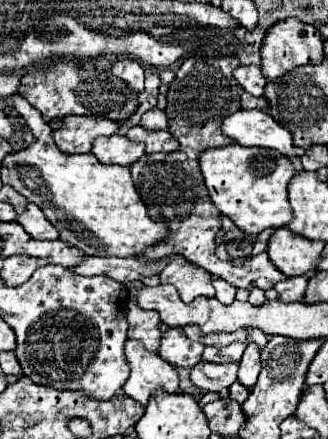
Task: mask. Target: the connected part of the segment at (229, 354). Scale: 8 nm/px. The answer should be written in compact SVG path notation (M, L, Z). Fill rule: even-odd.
M250 338L246 342L234 342L234 344L224 346L224 348L206 346L202 360L206 360L206 362L240 362L242 352L246 350L248 344L250 344Z

